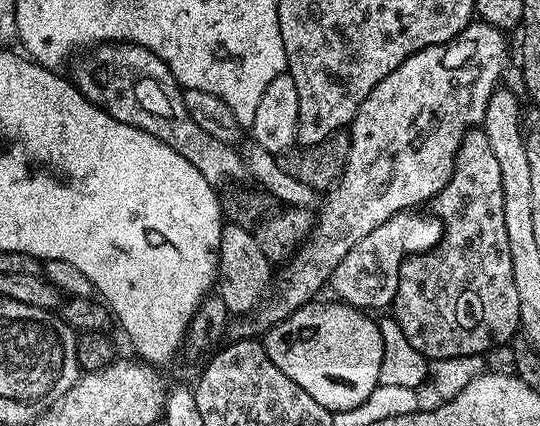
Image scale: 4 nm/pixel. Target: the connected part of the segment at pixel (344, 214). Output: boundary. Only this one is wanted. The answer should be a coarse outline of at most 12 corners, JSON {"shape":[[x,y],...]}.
{"shape":[[470,22],[363,98],[340,180],[256,313],[445,189],[509,56]]}

